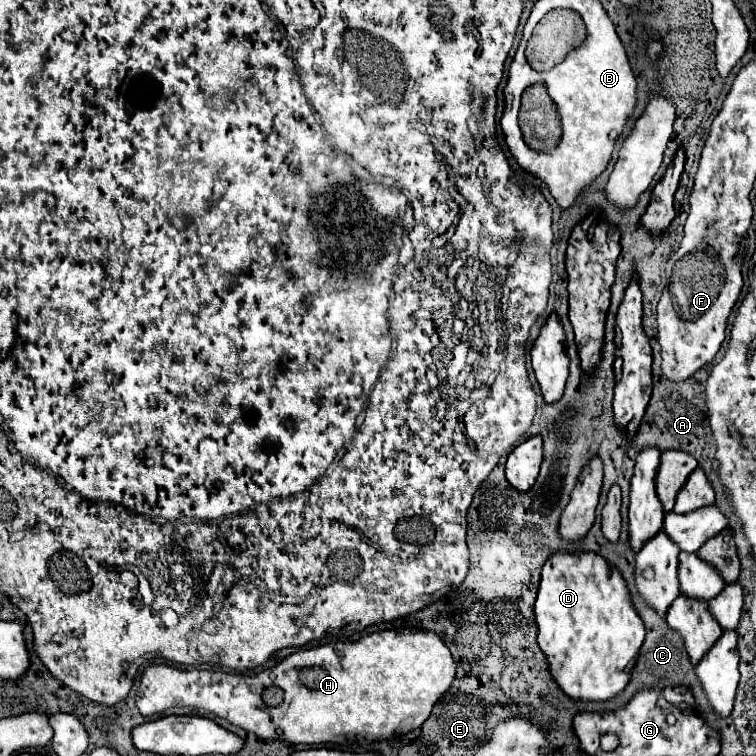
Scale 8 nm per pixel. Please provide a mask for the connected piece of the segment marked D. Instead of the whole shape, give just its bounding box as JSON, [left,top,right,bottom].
[536,552,644,702]

